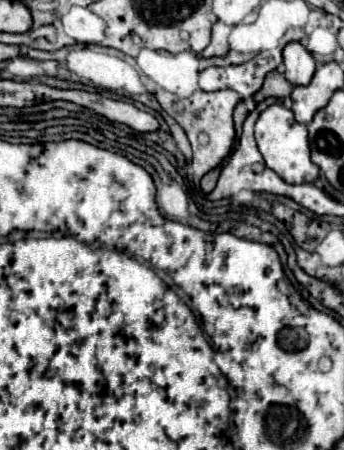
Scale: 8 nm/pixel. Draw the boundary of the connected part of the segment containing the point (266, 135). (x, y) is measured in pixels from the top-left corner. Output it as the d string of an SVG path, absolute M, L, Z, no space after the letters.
M280 103L270 105L264 109L256 121L256 143L264 157L266 167L270 167L276 175L280 175L286 183L314 183L320 175L320 169L310 159L310 147L308 147L308 131L306 125L296 123L294 113L286 109Z

